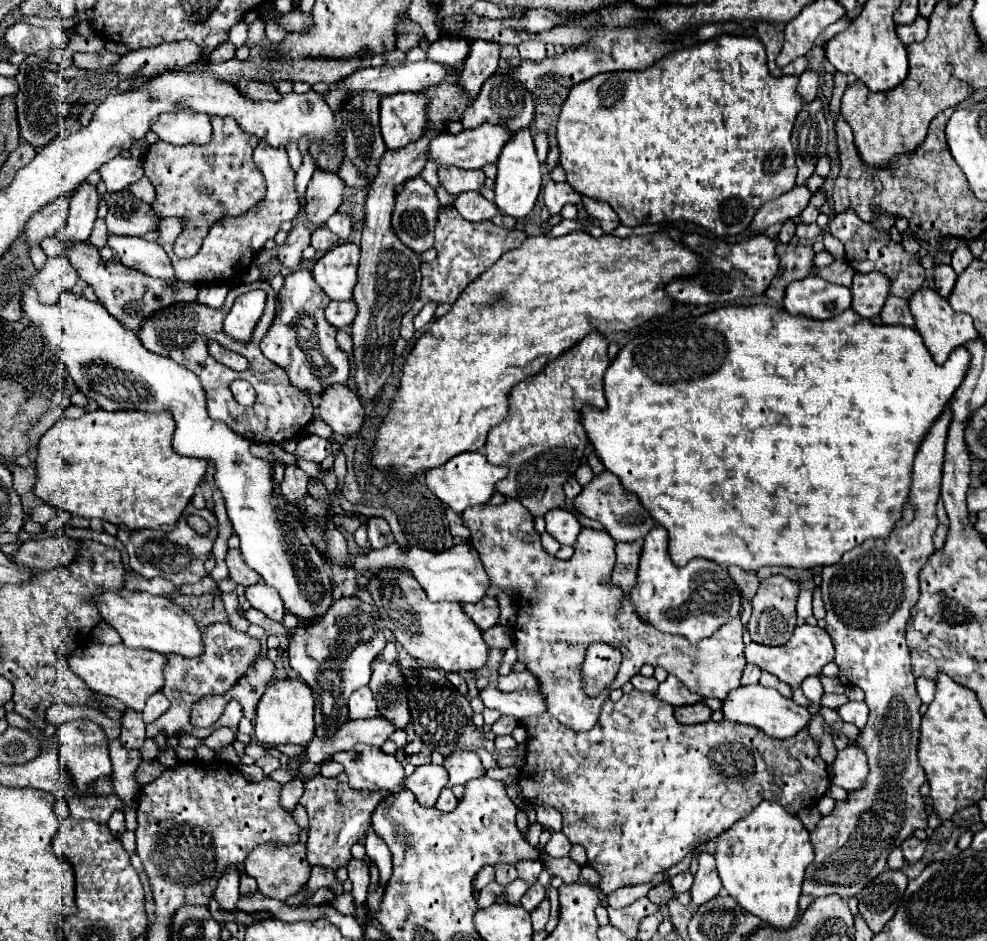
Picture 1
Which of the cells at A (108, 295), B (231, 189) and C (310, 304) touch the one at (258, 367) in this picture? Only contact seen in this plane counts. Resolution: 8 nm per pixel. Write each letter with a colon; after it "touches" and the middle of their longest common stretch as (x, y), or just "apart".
A: touches (163, 308)
B: apart
C: touches (276, 363)

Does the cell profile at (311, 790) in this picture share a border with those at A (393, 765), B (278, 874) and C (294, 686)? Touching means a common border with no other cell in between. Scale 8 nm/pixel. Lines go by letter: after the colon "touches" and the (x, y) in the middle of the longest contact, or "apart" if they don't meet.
A: touches (363, 790)
B: touches (306, 855)
C: apart

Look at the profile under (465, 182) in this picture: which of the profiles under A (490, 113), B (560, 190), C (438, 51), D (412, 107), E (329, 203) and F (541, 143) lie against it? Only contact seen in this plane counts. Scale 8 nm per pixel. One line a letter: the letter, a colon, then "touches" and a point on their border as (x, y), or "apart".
A: apart
B: apart
C: apart
D: apart
E: apart
F: apart

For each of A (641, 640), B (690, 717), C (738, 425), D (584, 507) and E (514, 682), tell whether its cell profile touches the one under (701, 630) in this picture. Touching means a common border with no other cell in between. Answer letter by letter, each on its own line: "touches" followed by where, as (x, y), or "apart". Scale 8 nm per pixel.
A: touches (672, 633)
B: apart
C: touches (690, 559)
D: touches (649, 531)
E: apart

